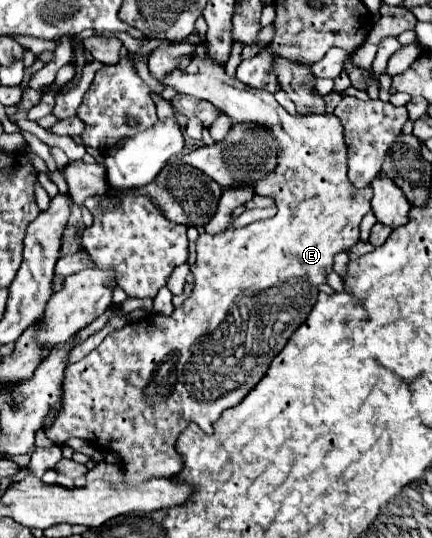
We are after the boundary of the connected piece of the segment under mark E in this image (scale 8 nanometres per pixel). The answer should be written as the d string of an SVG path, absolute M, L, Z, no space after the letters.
M191 60L189 66L181 72L181 76L179 76L179 70L175 70L169 78L163 80L163 84L173 86L177 92L209 100L213 106L217 106L227 116L231 116L233 122L255 122L255 124L271 130L271 134L281 144L279 162L277 162L277 168L275 168L273 174L267 174L263 180L259 180L255 192L257 194L267 194L267 196L277 196L277 214L273 218L269 218L269 220L259 220L259 222L253 222L253 224L249 224L245 228L237 228L237 230L227 228L221 234L207 234L207 232L203 232L199 236L199 240L197 240L197 260L195 260L195 264L191 268L186 263L176 267L166 284L173 295L181 294L186 282L185 277L191 270L191 274L195 276L191 296L179 308L175 308L171 316L145 316L139 322L129 322L125 328L117 330L117 334L109 334L83 360L71 364L67 368L65 384L63 384L65 386L65 394L63 394L63 400L61 400L61 410L53 418L53 424L49 428L45 428L47 438L53 444L65 444L69 438L77 436L77 438L83 438L87 442L93 442L97 448L119 452L121 458L123 458L123 468L125 468L129 484L141 484L149 476L177 476L179 470L183 468L183 460L181 460L181 456L179 456L179 452L175 448L175 442L177 442L177 436L189 426L189 422L195 422L205 434L211 434L211 426L221 416L221 412L227 410L227 408L231 408L231 406L235 406L235 404L239 404L249 394L249 390L263 378L263 374L267 372L271 360L283 350L285 342L291 338L291 334L297 330L297 326L301 326L301 322L305 322L305 318L309 316L309 310L313 310L313 302L317 302L317 294L319 294L319 288L315 288L315 286L327 284L327 274L333 270L333 258L335 258L335 254L343 252L343 250L347 250L347 248L351 248L351 246L355 246L359 242L359 224L361 224L363 216L371 210L369 198L373 196L371 186L355 188L353 182L349 182L349 176L347 176L347 158L349 158L349 154L347 154L345 132L341 130L341 122L337 122L335 114L319 114L319 116L293 118L293 116L289 116L277 104L277 100L273 98L273 94L265 94L265 90L253 90L253 88L237 82L237 78L227 76L227 72L223 70L223 66L217 66L217 62L213 62L213 60Z

